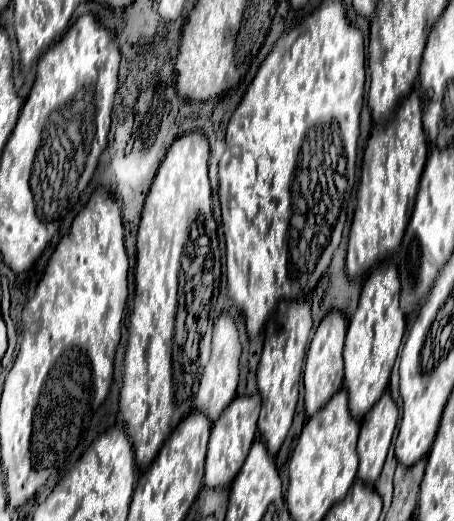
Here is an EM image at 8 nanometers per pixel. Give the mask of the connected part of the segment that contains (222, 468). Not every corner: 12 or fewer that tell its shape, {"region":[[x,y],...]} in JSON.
{"region":[[235,396],[213,422],[205,486],[225,488],[255,440],[261,396]]}

